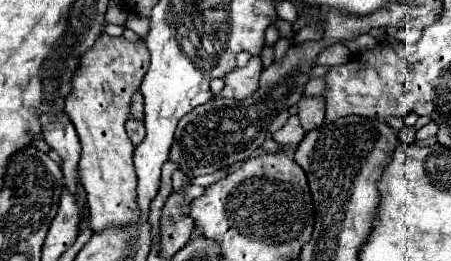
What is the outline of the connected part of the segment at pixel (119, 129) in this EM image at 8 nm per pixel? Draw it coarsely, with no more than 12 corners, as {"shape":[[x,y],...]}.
{"shape":[[101,35],[65,113],[81,141],[89,227],[133,227],[125,121],[143,39]]}

